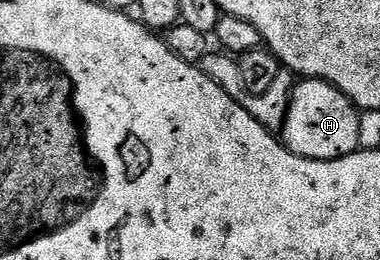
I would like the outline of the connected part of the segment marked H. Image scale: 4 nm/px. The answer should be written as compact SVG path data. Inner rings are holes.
M300 80L290 94L287 119L281 130L285 147L312 161L330 161L356 152L361 144L360 112L342 92L323 80Z

